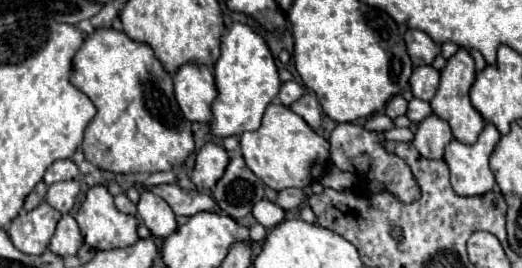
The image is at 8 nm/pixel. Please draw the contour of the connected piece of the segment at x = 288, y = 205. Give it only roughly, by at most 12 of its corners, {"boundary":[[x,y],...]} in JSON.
{"boundary":[[284,189],[276,197],[276,205],[286,211],[304,203],[302,189]]}

